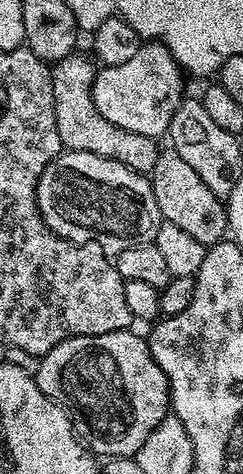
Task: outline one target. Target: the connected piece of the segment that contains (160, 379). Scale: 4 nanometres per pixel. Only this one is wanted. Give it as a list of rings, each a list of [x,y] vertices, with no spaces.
[[[128,329],[125,331],[114,331],[113,333],[101,333],[100,335],[73,337],[72,339],[61,341],[61,345],[49,349],[49,353],[40,358],[39,368],[34,375],[37,385],[41,389],[41,393],[45,393],[45,397],[49,397],[54,403],[59,403],[63,406],[67,416],[71,419],[71,429],[75,432],[79,442],[96,457],[135,456],[141,449],[141,445],[145,445],[145,437],[149,437],[149,433],[153,433],[153,429],[157,429],[157,425],[161,425],[161,421],[166,419],[169,414],[171,387],[167,383],[165,373],[161,369],[161,365],[157,365],[157,361],[153,361],[146,338],[142,334],[140,336],[134,335],[133,332],[134,330]]]

